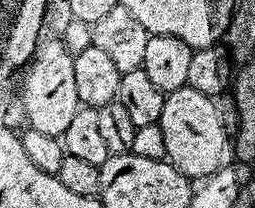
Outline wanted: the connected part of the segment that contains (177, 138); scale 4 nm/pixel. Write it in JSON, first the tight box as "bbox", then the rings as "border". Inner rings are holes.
{"bbox":[157,85,228,180],"border":[[[188,85],[166,95],[157,122],[160,132],[164,132],[165,161],[172,163],[185,178],[205,180],[224,165],[225,154],[228,154],[228,136],[226,140],[226,126],[222,123],[218,104],[215,99],[204,96],[204,92],[196,92],[196,88]]]}

